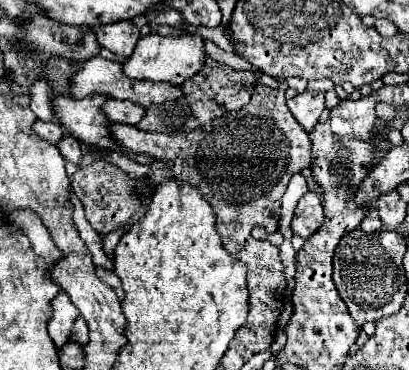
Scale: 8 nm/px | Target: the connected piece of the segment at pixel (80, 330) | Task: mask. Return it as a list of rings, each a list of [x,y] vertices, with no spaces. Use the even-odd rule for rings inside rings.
[[[77,318],[75,320],[75,324],[73,324],[73,328],[71,328],[71,336],[69,336],[69,340],[71,342],[77,342],[77,344],[81,344],[81,346],[85,346],[87,344],[87,324],[85,324],[85,320],[83,318]]]

